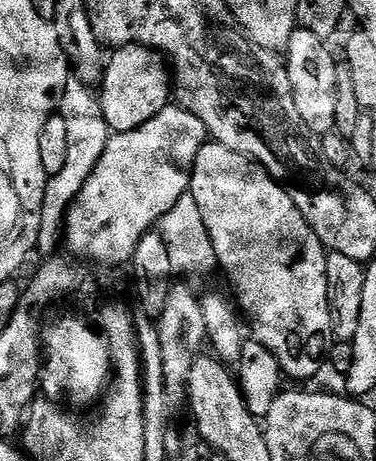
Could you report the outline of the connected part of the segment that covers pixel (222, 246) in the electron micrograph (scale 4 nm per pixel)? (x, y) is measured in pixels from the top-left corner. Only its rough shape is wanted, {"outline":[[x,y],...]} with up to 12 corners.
{"outline":[[214,141],[189,193],[286,378],[333,342],[328,252],[254,159]]}

